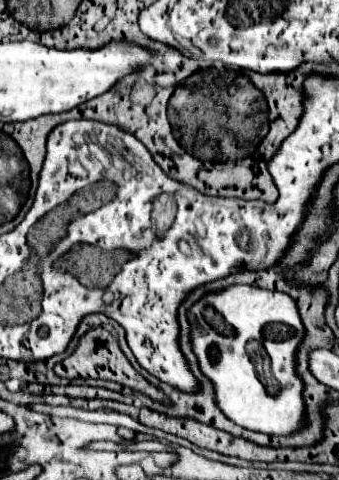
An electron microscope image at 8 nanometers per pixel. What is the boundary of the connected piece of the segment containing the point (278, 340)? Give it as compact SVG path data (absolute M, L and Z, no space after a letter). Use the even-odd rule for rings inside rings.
M231 286L217 294L207 294L193 306L191 312L195 318L193 350L199 358L199 366L201 366L203 374L209 376L215 384L217 404L225 412L225 416L229 416L235 424L239 424L247 430L263 432L269 436L291 436L291 434L305 430L305 426L307 426L305 400L303 400L305 384L303 384L301 376L297 374L297 352L305 338L305 326L303 326L295 300L289 294L277 292L277 290L263 290L263 288L255 288L255 286ZM257 342L263 344L267 356L271 358L269 370L281 386L277 394L269 394L257 376L257 368L255 368L255 362L257 362L255 344Z

